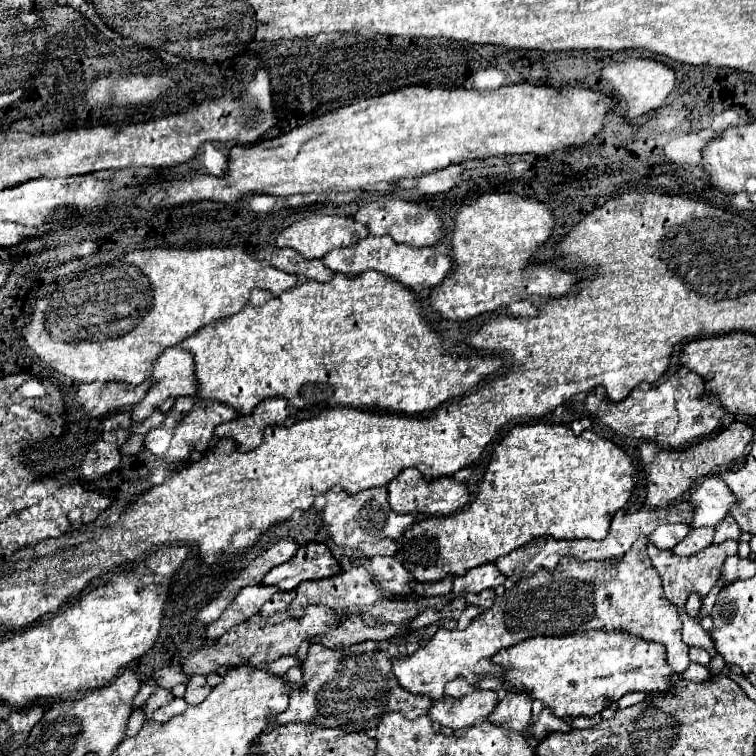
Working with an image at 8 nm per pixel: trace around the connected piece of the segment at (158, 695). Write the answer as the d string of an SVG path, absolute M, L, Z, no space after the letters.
M156 688L156 690L152 692L152 696L150 696L150 698L144 702L144 706L142 706L144 716L146 716L146 718L152 718L154 710L156 710L156 708L160 708L160 706L166 706L166 704L168 704L172 698L174 698L174 696L170 694L170 690Z

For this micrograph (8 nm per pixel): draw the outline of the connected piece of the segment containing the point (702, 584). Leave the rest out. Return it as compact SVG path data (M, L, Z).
M726 540L718 546L712 544L694 556L676 556L676 554L672 554L672 550L660 550L652 544L648 544L648 556L652 558L652 564L660 572L662 582L664 582L664 594L668 596L668 600L672 604L676 604L680 608L684 608L684 604L692 592L696 592L700 596L700 600L704 600L720 576L720 566L724 566L724 560L728 556L734 556L736 552L738 552L736 540Z

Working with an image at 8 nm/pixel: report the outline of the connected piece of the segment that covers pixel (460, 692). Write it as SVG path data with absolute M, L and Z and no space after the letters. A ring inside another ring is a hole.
M456 678L446 684L446 694L452 698L462 698L470 692L470 686L464 682L464 678Z

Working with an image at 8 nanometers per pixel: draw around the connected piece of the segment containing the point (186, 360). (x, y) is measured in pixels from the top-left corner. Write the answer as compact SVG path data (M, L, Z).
M180 346L168 348L158 358L152 380L156 384L148 390L144 400L130 410L134 422L148 418L156 408L166 414L178 396L196 396L196 368L192 352Z

